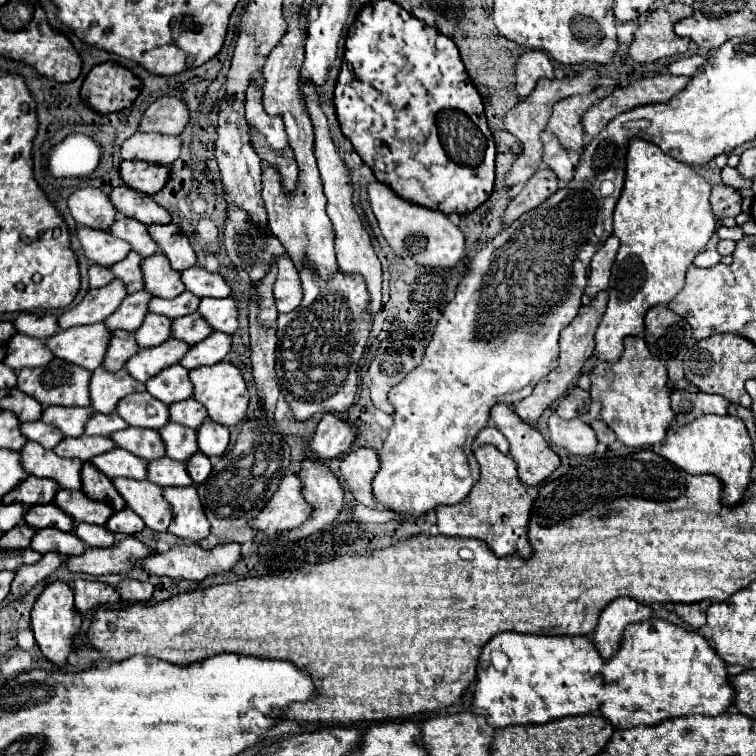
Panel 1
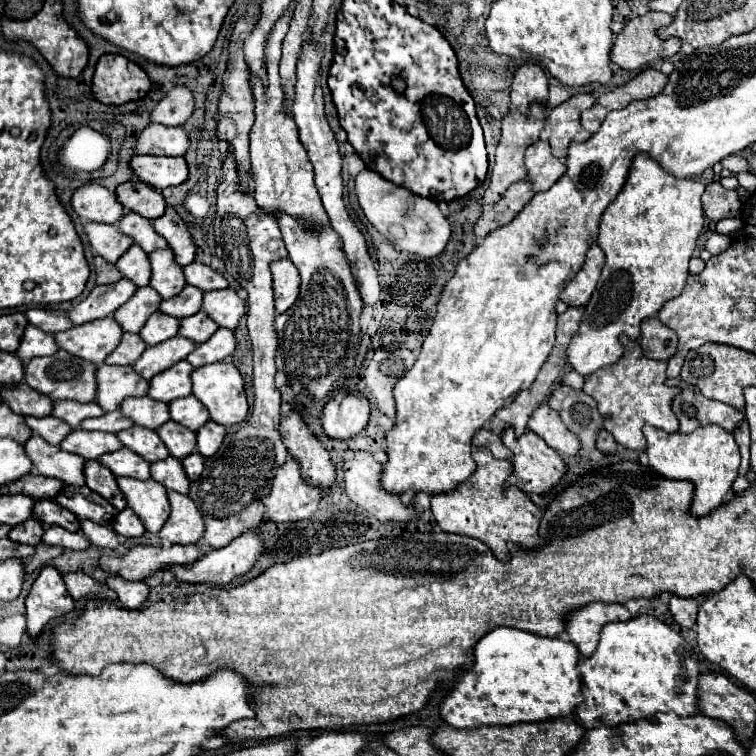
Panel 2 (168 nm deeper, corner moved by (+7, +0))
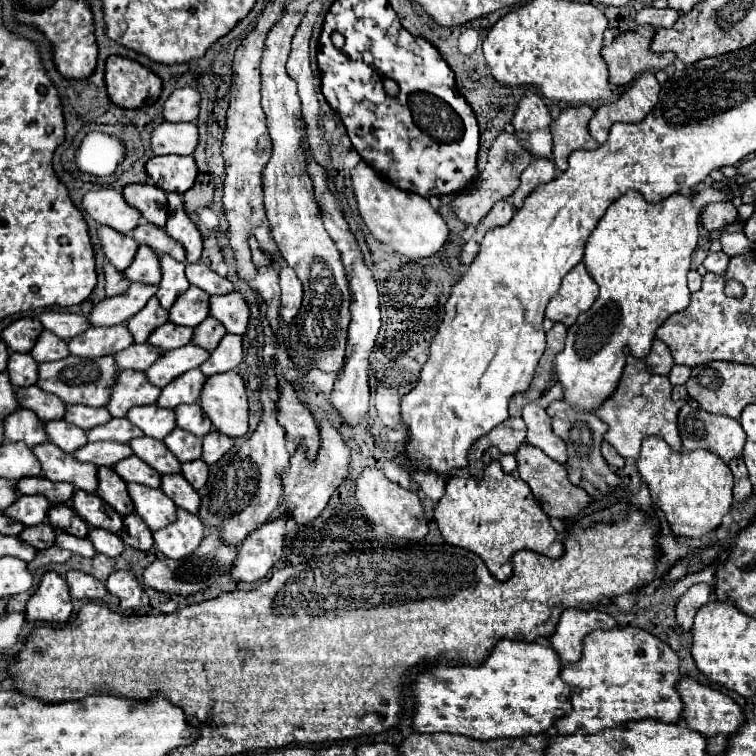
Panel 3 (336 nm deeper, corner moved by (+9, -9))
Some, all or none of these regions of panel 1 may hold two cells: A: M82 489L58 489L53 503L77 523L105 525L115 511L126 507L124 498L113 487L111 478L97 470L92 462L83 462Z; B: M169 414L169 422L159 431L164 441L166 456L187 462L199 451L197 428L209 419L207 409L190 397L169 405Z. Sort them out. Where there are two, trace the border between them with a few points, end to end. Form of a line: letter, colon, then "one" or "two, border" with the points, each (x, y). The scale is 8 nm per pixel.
A: two, border (82, 489), (86, 495), (106, 502), (114, 511)
B: two, border (169, 421), (176, 421), (196, 429)

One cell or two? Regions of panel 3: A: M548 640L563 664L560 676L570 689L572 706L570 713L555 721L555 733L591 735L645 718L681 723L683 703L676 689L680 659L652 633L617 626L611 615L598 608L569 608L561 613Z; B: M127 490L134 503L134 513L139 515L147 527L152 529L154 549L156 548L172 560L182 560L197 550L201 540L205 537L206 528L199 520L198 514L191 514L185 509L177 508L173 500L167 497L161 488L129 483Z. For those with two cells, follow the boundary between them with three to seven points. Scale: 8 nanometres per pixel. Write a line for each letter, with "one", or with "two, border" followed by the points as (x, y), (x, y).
A: two, border (618, 626), (590, 632), (582, 640), (579, 658), (575, 662), (563, 665)
B: two, border (178, 508), (175, 512), (174, 521), (152, 532)

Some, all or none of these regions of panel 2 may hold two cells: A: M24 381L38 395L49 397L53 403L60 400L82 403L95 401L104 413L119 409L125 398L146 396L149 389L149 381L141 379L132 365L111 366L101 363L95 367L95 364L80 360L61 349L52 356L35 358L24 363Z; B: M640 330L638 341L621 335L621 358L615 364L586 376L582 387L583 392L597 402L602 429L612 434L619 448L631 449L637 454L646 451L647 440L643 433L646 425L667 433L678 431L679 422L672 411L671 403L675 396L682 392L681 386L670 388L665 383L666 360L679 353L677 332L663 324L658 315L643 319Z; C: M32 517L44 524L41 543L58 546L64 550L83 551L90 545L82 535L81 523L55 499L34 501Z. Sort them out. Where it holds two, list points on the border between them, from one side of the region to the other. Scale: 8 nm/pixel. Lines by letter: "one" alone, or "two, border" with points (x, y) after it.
A: two, border (97, 367), (95, 370), (96, 390), (93, 396), (94, 400)
B: two, border (638, 341), (645, 356), (665, 361)
C: two, border (45, 528), (49, 525), (60, 525), (69, 531), (79, 531)

